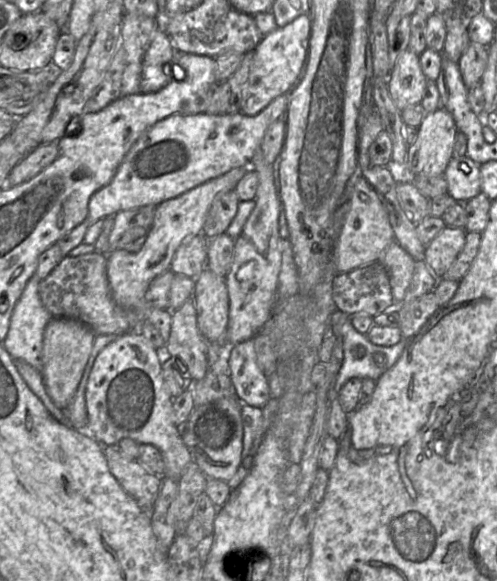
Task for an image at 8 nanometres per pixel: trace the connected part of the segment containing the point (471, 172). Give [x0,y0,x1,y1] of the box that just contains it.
[444,156,481,203]

